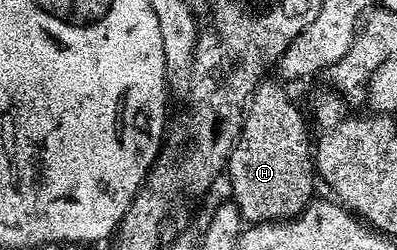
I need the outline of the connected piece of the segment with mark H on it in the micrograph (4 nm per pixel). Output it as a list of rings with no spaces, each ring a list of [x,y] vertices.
[[[264,78],[255,87],[239,140],[225,169],[226,175],[231,175],[230,199],[238,206],[248,225],[294,220],[316,195],[313,136],[307,133],[307,124],[298,106],[291,101],[290,94],[282,88],[284,85],[275,80]]]

